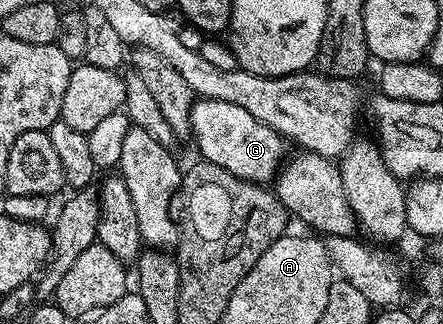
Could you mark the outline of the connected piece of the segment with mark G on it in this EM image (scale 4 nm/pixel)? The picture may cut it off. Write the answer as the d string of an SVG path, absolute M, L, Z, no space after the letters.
M195 99L190 112L190 130L201 159L236 174L236 178L251 180L254 184L265 185L273 181L288 156L287 141L279 132L272 130L272 126L264 126L264 122L258 118L252 118L248 110L231 106L229 102Z

